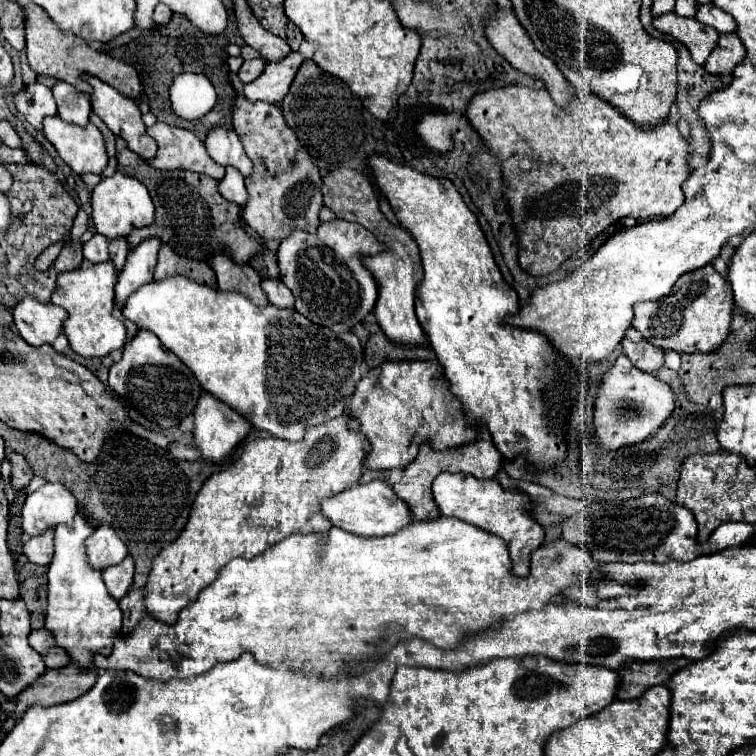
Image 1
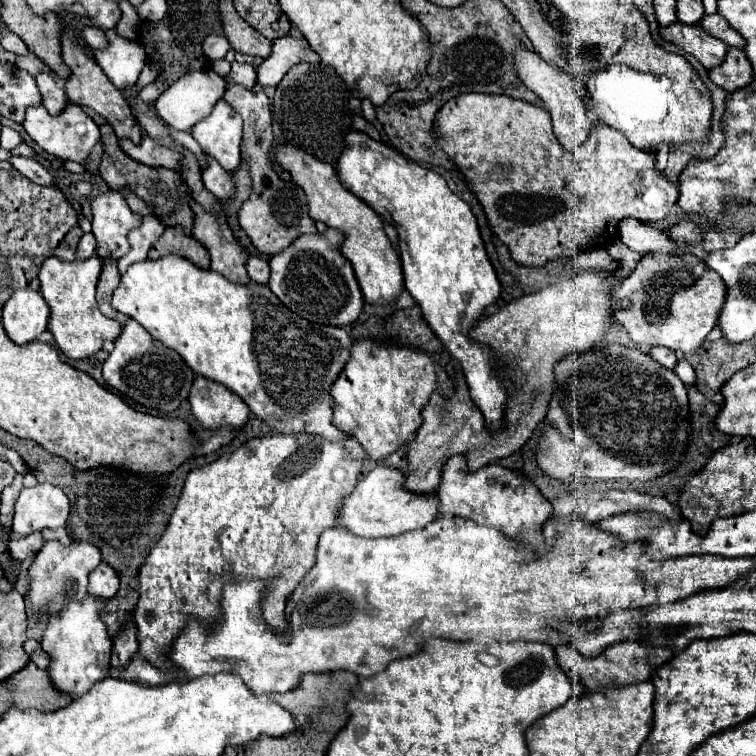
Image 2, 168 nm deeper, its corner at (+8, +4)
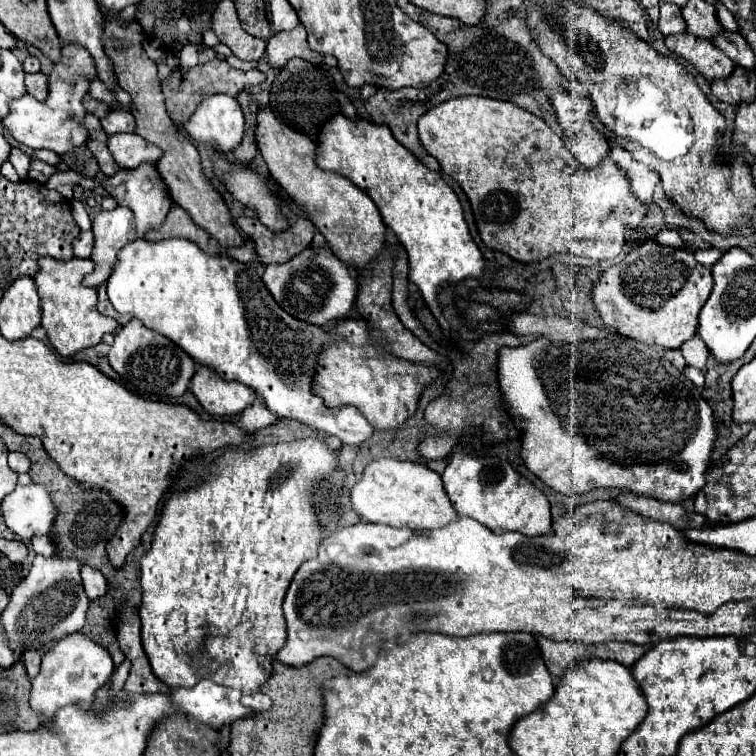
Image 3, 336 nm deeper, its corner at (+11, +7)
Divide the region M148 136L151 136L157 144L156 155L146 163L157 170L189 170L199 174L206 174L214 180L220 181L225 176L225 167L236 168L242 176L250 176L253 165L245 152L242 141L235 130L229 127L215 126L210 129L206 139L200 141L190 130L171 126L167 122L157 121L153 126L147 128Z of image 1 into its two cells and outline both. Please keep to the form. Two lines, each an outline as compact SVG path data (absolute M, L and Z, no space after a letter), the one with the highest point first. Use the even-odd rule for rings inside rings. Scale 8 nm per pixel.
M157 121L147 128L147 133L157 144L156 155L146 160L152 168L164 171L189 170L206 174L217 181L224 178L225 167L212 160L203 141L190 130Z
M215 126L210 129L203 144L208 155L220 166L236 168L236 171L240 171L240 174L245 177L252 173L252 162L235 130Z

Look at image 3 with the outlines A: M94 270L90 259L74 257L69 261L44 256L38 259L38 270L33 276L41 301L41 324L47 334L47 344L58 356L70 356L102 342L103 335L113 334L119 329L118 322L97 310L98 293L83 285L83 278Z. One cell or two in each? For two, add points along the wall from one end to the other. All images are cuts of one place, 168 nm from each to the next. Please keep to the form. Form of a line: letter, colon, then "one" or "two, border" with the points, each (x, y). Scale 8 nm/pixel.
A: one

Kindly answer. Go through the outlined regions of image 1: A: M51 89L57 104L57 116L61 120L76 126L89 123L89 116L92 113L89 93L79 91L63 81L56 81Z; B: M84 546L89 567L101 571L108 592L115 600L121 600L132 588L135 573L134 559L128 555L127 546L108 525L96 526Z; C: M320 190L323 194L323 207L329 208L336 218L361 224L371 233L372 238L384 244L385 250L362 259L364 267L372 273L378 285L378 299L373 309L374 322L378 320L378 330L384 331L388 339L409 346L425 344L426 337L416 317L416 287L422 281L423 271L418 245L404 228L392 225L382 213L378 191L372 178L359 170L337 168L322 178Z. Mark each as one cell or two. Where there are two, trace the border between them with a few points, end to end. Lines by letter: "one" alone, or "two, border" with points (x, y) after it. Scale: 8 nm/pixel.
A: one
B: two, border (127, 554), (118, 563), (105, 567), (101, 571)
C: one

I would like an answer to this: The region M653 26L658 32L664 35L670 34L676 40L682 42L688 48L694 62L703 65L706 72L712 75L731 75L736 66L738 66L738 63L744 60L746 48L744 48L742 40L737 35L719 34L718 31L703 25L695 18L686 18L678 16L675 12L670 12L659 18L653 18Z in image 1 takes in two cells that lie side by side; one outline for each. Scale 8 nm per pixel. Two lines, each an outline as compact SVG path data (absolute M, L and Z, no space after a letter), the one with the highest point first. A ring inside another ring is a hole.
M675 12L653 18L653 26L662 34L670 34L688 48L694 62L703 65L719 42L718 31L695 18L678 16Z
M721 34L716 48L711 52L711 56L703 67L712 75L731 75L738 63L744 60L745 54L746 48L737 35Z

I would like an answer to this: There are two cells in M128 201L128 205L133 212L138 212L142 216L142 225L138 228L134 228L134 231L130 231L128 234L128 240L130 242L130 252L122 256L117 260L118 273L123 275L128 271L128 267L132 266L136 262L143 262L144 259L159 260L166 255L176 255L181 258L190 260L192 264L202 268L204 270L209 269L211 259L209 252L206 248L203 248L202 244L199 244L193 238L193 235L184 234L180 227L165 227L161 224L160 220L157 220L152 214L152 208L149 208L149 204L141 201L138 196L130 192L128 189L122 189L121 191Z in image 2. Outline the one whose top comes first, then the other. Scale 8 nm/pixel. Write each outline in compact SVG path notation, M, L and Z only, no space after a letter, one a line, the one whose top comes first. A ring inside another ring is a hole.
M122 189L121 192L126 197L132 211L141 214L143 219L142 225L134 228L134 231L130 231L128 234L130 252L117 260L118 273L123 275L132 264L143 262L144 259L147 259L148 251L158 241L160 235L163 234L165 226L153 216L152 208L149 208L149 204L141 201L138 196L128 189Z
M165 227L163 234L148 251L147 259L159 260L166 255L176 255L190 260L192 264L204 270L209 269L209 252L193 238L184 234L180 227Z

